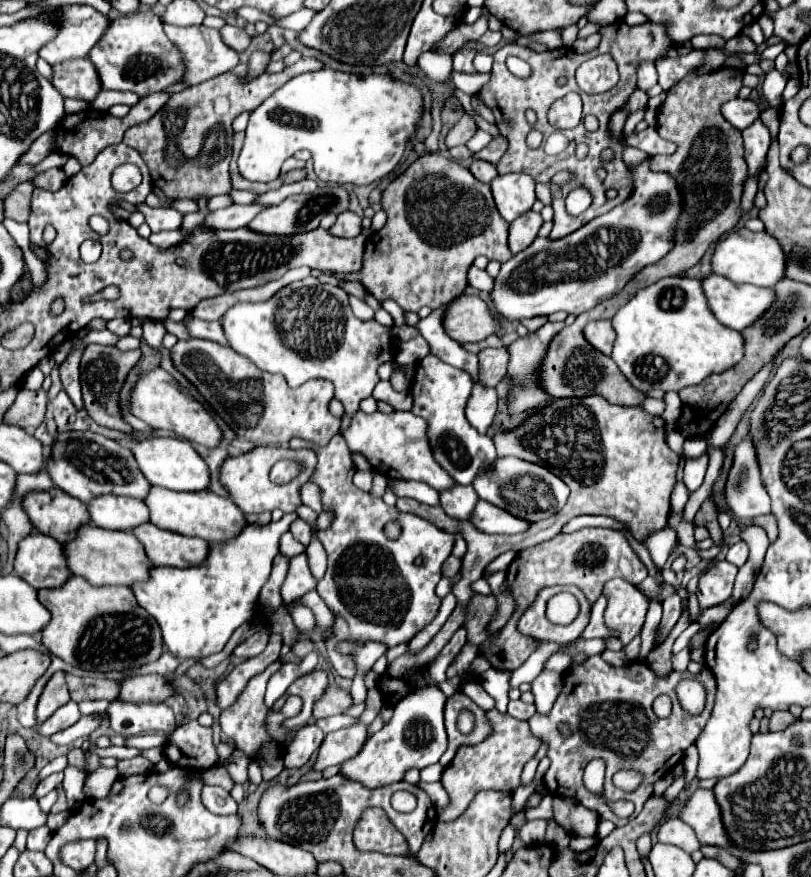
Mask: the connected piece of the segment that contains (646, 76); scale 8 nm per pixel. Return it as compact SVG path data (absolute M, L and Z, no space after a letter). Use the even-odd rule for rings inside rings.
M640 62L640 66L636 66L636 74L638 74L638 88L640 90L648 90L656 84L656 68L654 62Z

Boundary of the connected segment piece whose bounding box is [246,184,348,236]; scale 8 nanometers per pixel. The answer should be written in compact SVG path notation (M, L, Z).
M328 184L324 188L318 188L314 194L294 194L282 200L278 206L270 206L262 210L246 228L256 230L256 234L276 234L276 236L294 236L302 232L310 232L318 228L320 218L324 212L342 214L348 210L348 192L338 184Z

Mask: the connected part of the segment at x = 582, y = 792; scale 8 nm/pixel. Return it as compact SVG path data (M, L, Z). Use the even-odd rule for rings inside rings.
M590 656L582 666L568 670L564 674L564 688L560 696L554 702L554 708L548 716L534 714L530 718L530 726L534 728L534 734L540 740L548 740L548 758L552 760L550 768L544 775L543 781L548 792L554 796L568 796L576 798L580 804L584 804L590 810L598 810L602 818L612 820L616 826L628 824L632 818L636 818L644 806L644 802L652 796L652 786L658 778L670 772L678 764L680 758L684 758L684 752L688 746L696 742L700 732L704 730L716 696L716 678L714 674L702 666L702 684L708 688L708 704L700 716L688 716L680 710L674 688L680 680L694 678L688 670L676 672L672 670L666 676L658 676L646 662L628 662L622 668L614 668L606 664L600 656ZM668 694L672 698L672 714L664 720L656 718L652 712L652 702L656 696ZM556 724L568 724L570 736L562 736ZM602 758L606 762L606 800L632 800L636 810L630 818L618 818L608 802L602 798L590 794L582 782L584 768L590 760ZM618 770L638 770L642 772L644 780L640 788L634 792L626 792L614 786L612 776Z

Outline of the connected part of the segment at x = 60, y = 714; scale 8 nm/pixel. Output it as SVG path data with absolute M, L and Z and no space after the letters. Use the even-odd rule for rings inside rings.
M70 700L68 704L60 706L60 710L56 710L46 722L38 724L38 726L36 726L36 732L38 732L40 736L52 736L52 734L56 734L56 732L60 732L60 730L70 728L70 726L76 724L78 720L80 720L78 704Z

